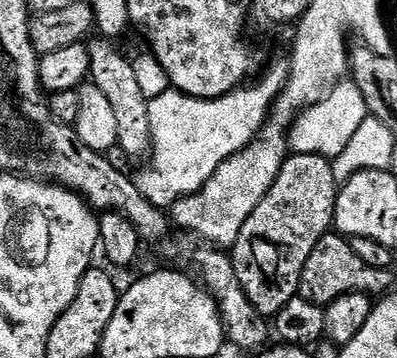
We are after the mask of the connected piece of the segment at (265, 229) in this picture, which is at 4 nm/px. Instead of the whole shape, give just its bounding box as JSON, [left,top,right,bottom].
[231,152,339,318]

